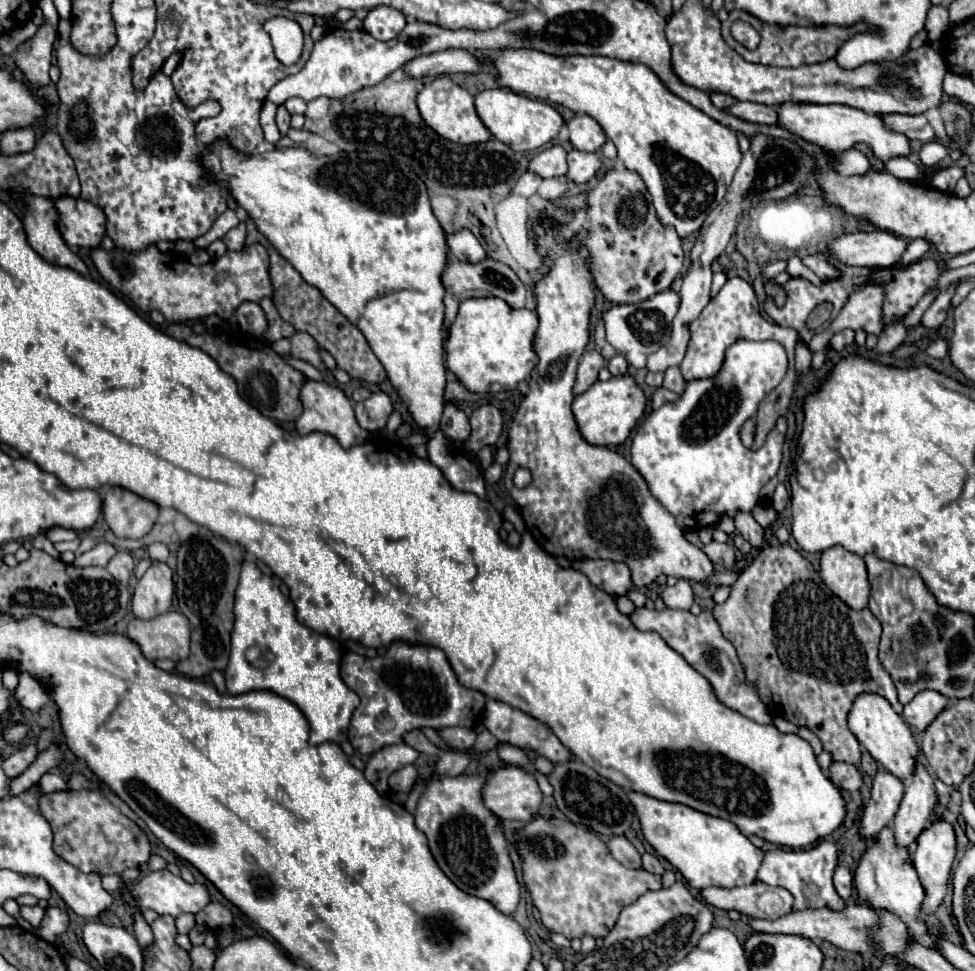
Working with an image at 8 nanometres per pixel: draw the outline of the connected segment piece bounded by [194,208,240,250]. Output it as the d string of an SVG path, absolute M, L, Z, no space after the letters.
M228 208L215 220L210 230L202 238L194 241L196 248L205 250L212 240L222 239L230 229L236 227L239 223L236 212Z

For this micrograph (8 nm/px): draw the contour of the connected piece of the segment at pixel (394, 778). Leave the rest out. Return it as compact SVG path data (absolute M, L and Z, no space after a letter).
M404 766L404 768L396 770L396 772L390 776L388 782L390 782L390 788L392 788L394 792L404 792L404 794L408 794L408 792L412 790L416 778L418 778L418 770L416 770L414 766Z

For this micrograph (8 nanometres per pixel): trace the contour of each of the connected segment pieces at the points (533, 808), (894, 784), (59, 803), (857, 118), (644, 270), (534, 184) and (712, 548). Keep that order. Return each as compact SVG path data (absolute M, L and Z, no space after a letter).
M506 764L486 776L482 800L500 820L528 822L538 814L542 792L528 772Z
M878 772L872 782L872 796L860 820L860 836L872 840L882 828L886 828L900 806L904 794L902 782L890 772Z
M62 790L40 798L40 814L54 832L54 852L80 868L80 872L120 874L126 868L144 868L150 860L152 846L146 832L96 790Z
M782 102L778 122L792 134L798 134L802 140L818 144L820 148L828 148L832 152L848 150L856 142L868 142L874 148L874 156L880 160L890 160L896 156L906 156L910 152L908 138L902 134L894 134L882 126L880 116L866 114L858 108L844 104L796 104Z
M626 168L608 172L588 194L588 216L578 234L590 250L590 270L612 304L636 304L670 288L684 268L682 240L656 218L652 196L642 178Z
M524 172L524 176L520 176L518 184L514 186L512 194L518 194L518 196L526 196L528 198L528 196L532 196L532 194L538 192L540 182L542 182L542 178L536 176L534 172Z
M710 542L710 544L704 544L702 546L702 552L714 562L714 564L722 564L726 568L734 566L736 562L736 556L734 556L734 548L728 546L728 544L720 544L720 542Z

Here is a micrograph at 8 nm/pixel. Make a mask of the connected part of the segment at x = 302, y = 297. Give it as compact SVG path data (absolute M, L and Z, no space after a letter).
M248 218L246 220L246 246L250 246L252 242L260 242L262 246L266 246L268 254L270 254L270 280L272 280L272 288L274 288L274 294L272 294L272 302L274 306L278 308L278 314L294 326L294 330L298 332L308 332L316 342L318 346L326 348L338 368L342 368L344 372L350 374L350 378L354 380L362 380L362 382L368 382L368 384L380 384L386 380L386 370L384 366L378 362L378 358L374 356L374 352L370 350L364 334L352 324L348 322L322 294L318 288L306 284L302 280L302 276L294 270L292 264L288 264L278 252L276 248L258 232L258 228L254 226L254 222Z

